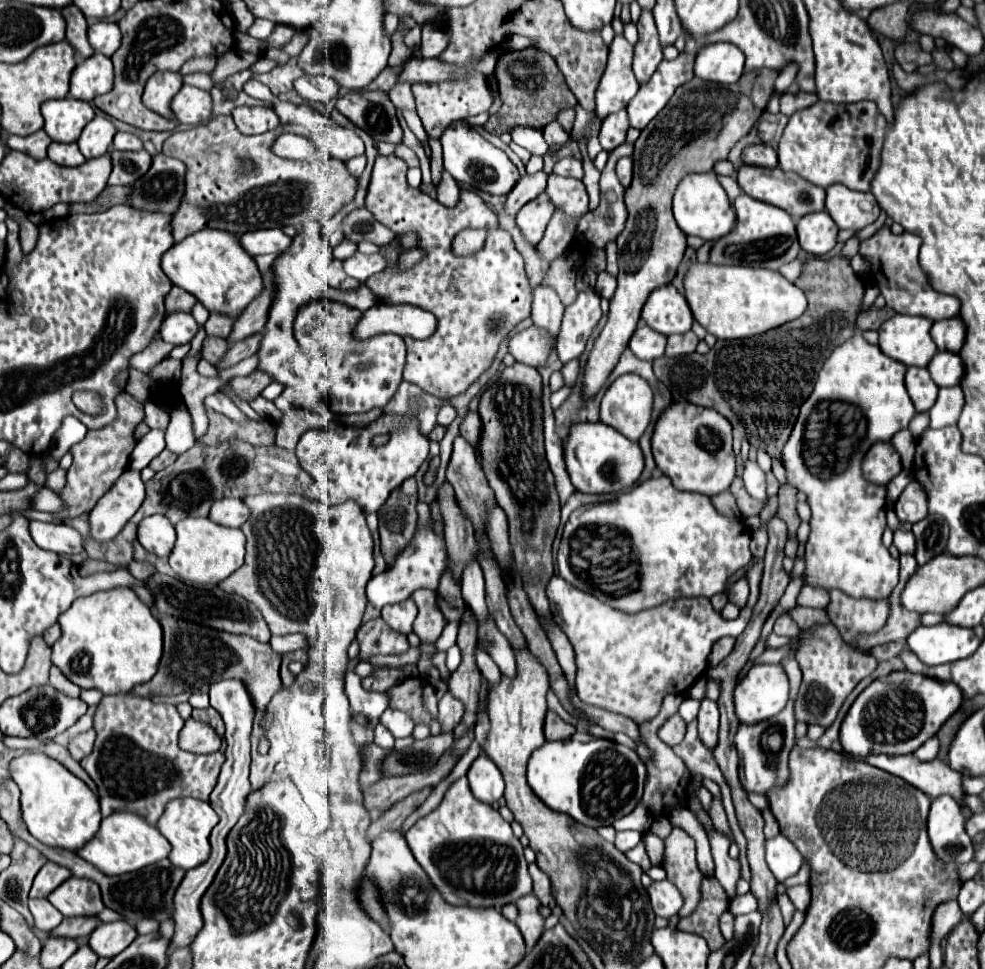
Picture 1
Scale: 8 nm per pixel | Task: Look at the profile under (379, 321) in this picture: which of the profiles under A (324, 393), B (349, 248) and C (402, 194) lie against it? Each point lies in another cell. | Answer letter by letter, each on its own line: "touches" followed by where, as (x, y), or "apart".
A: touches (374, 334)
B: apart
C: touches (417, 306)

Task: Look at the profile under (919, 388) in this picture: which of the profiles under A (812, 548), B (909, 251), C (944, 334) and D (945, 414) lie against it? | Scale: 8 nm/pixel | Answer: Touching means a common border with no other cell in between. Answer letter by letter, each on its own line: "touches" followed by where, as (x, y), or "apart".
A: touches (907, 391)
B: apart
C: apart
D: touches (936, 400)

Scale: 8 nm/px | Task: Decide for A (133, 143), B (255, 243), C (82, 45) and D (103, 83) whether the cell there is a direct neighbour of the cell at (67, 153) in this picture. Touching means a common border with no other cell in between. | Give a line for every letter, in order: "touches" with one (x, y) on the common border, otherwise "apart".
A: apart
B: apart
C: apart
D: apart

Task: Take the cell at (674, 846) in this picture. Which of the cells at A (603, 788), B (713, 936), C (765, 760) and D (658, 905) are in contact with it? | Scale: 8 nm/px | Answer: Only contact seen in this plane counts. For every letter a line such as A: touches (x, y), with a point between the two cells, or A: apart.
A: apart
B: touches (699, 901)
C: apart
D: touches (678, 891)

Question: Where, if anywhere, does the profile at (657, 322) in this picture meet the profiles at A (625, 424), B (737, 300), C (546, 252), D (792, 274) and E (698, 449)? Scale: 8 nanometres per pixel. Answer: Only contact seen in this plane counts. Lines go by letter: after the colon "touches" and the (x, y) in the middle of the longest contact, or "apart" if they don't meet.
A: apart
B: touches (689, 307)
C: apart
D: apart
E: apart

